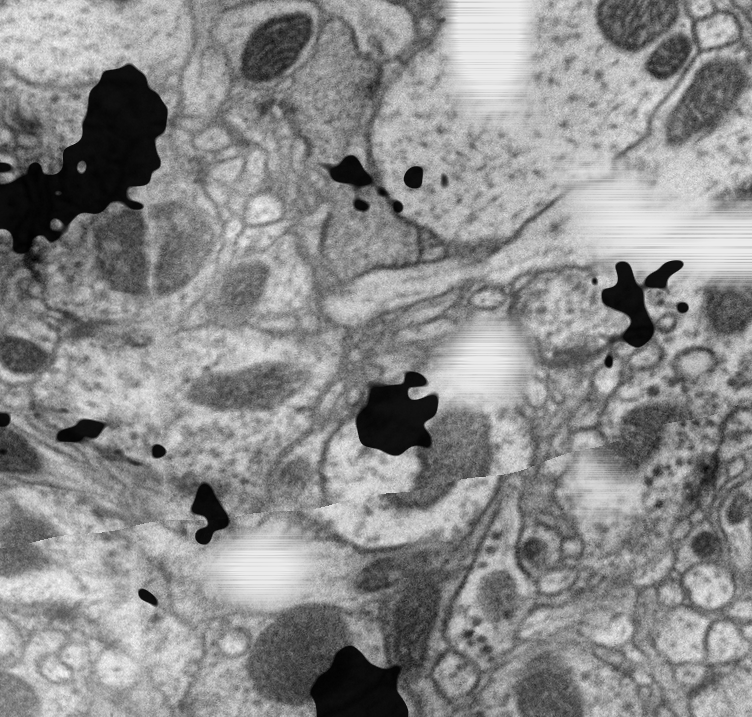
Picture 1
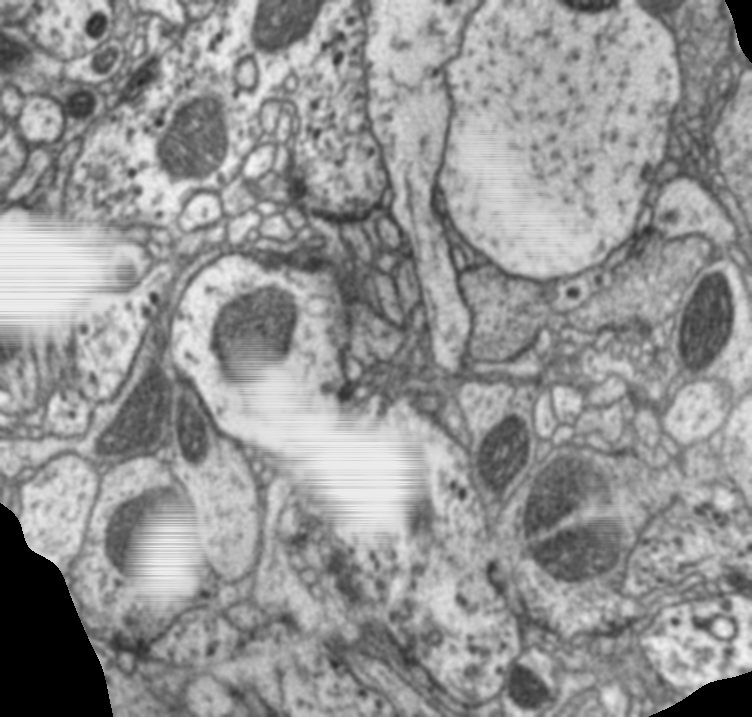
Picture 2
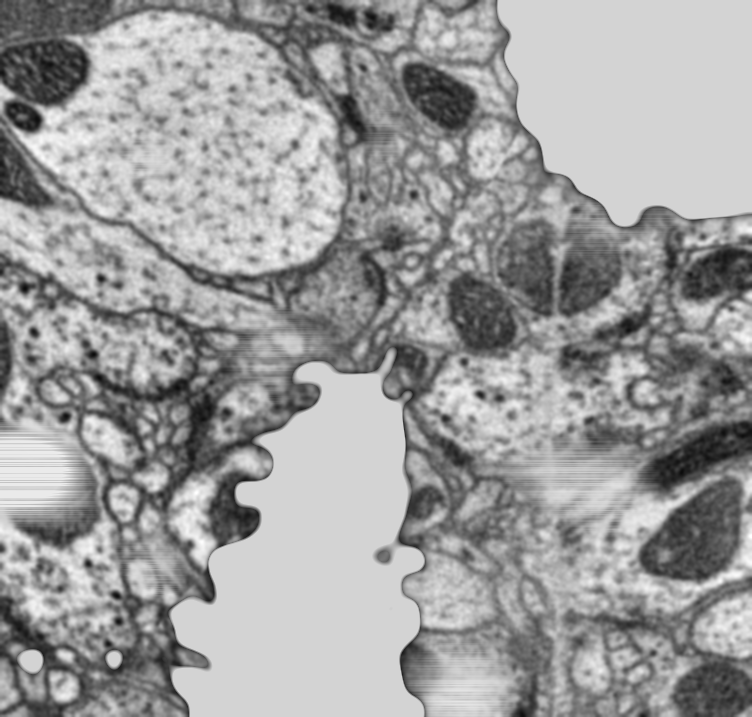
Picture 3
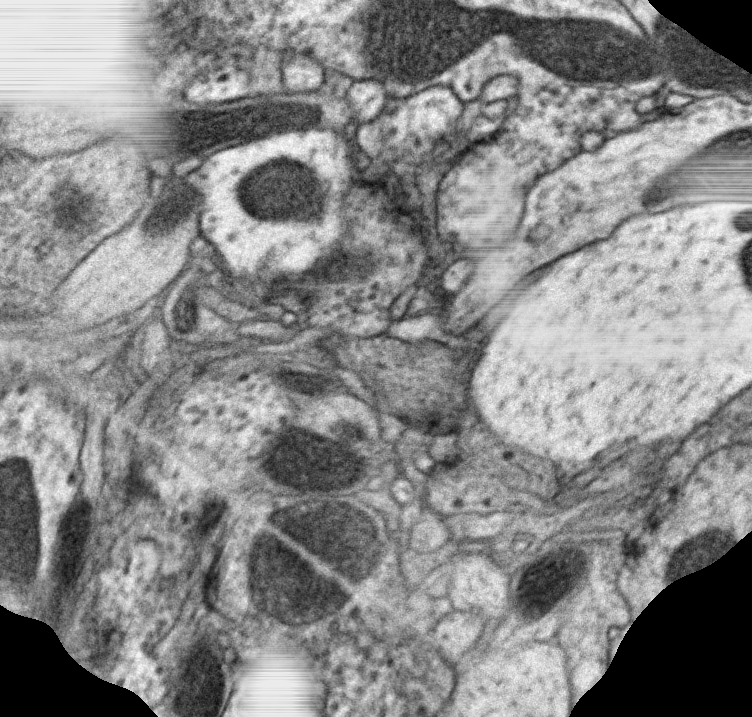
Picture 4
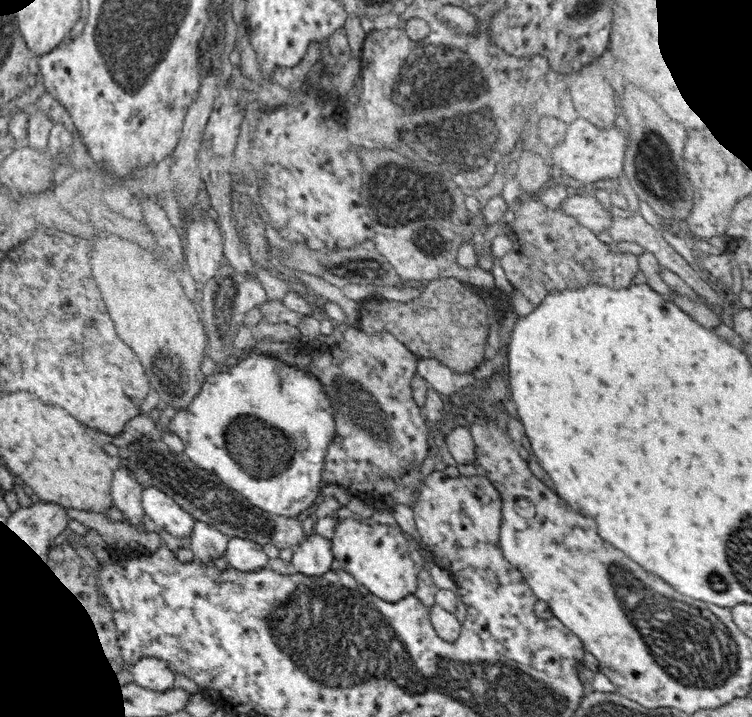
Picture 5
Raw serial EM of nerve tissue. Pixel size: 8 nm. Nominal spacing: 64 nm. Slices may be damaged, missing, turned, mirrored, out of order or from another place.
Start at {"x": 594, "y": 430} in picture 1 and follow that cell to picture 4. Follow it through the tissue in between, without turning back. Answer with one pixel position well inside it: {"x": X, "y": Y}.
{"x": 367, "y": 98}

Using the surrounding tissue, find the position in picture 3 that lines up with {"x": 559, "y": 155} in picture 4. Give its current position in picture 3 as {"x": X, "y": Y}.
{"x": 80, "y": 307}

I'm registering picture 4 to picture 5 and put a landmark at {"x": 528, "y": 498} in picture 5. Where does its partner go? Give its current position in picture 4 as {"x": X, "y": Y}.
{"x": 539, "y": 244}

